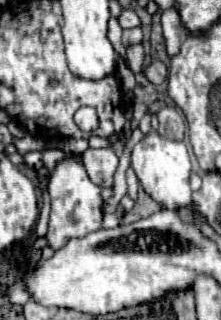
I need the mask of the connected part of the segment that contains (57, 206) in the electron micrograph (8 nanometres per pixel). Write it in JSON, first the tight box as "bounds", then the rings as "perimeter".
{"bounds":[45,158,103,250],"perimeter":[[[69,158],[59,162],[49,176],[47,190],[51,198],[51,216],[49,216],[49,230],[45,238],[53,250],[63,248],[71,238],[83,238],[89,232],[95,232],[101,228],[101,220],[103,220],[101,186],[89,180],[79,158]]]}

